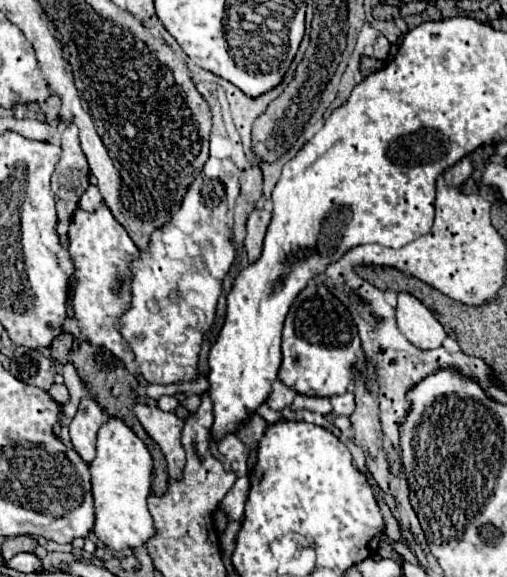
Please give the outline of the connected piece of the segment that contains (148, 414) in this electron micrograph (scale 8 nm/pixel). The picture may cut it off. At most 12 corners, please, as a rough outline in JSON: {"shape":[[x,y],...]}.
{"shape":[[145,404],[135,416],[167,458],[169,478],[185,466],[183,418]]}

